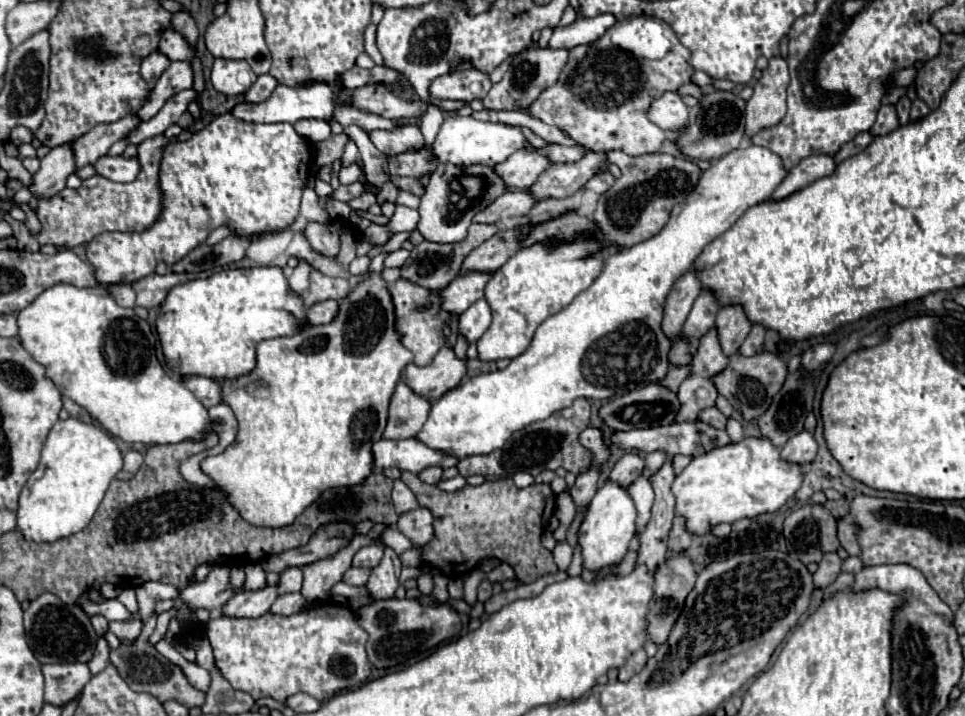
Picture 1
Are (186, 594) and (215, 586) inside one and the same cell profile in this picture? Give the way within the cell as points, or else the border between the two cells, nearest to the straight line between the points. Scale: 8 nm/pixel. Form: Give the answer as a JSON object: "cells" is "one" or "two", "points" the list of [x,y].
{"cells":"one","points":[[200,590]]}

